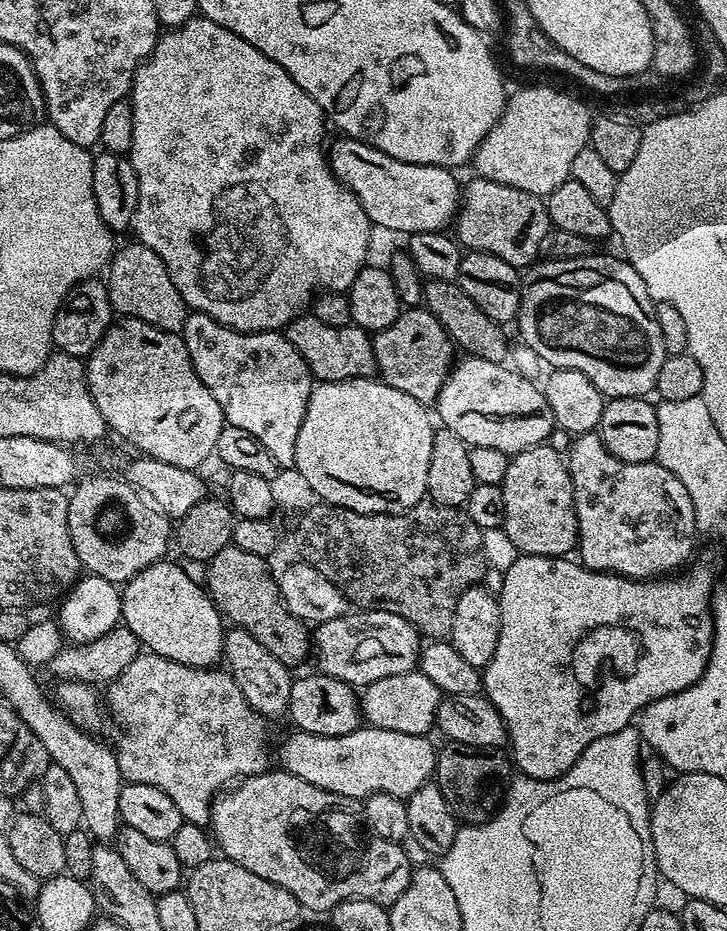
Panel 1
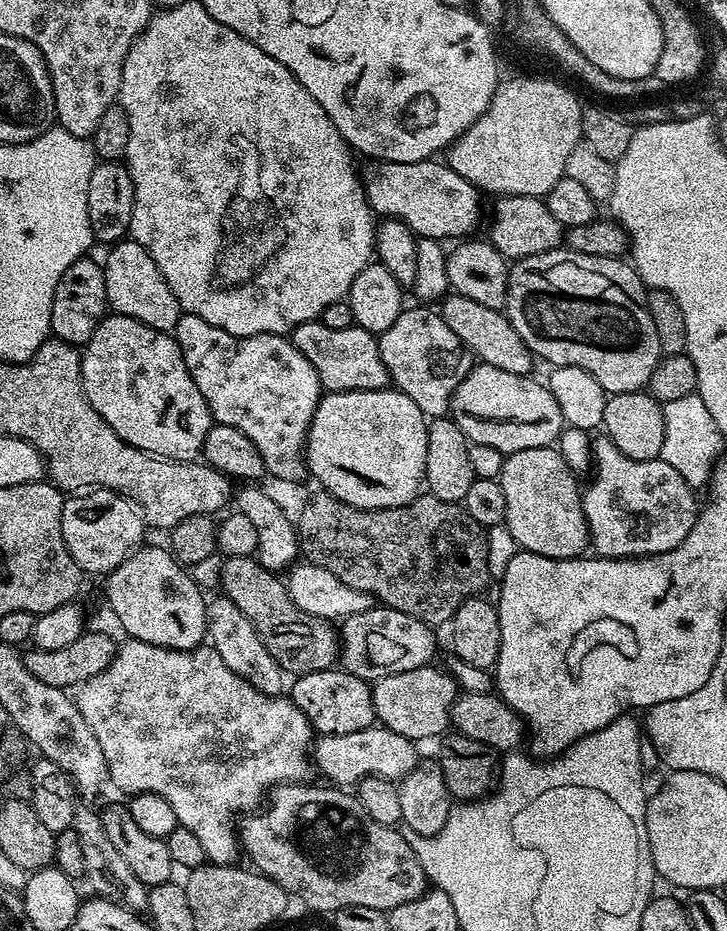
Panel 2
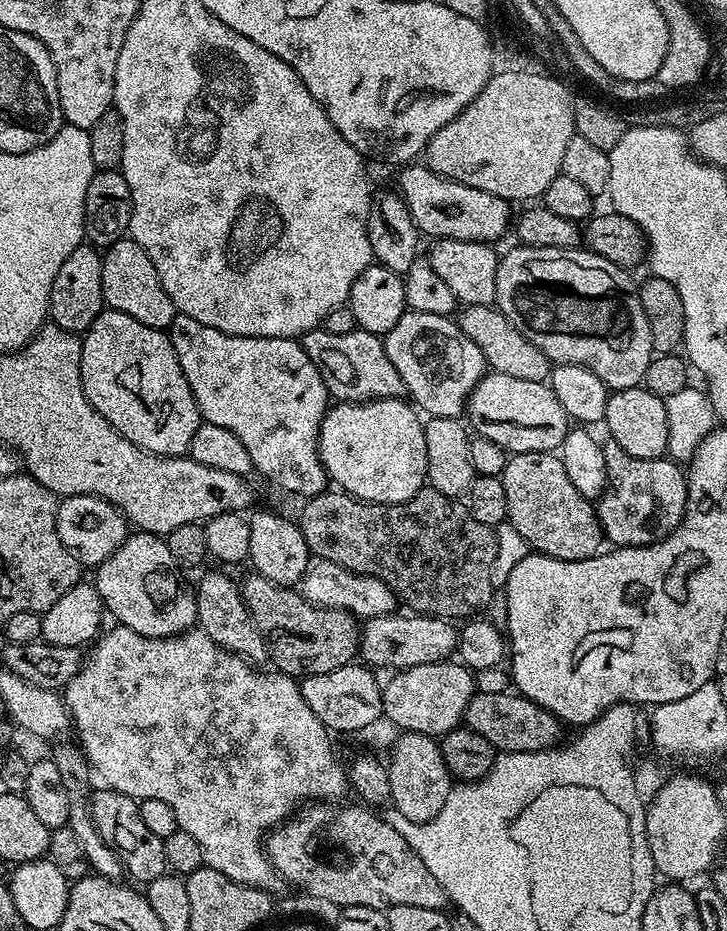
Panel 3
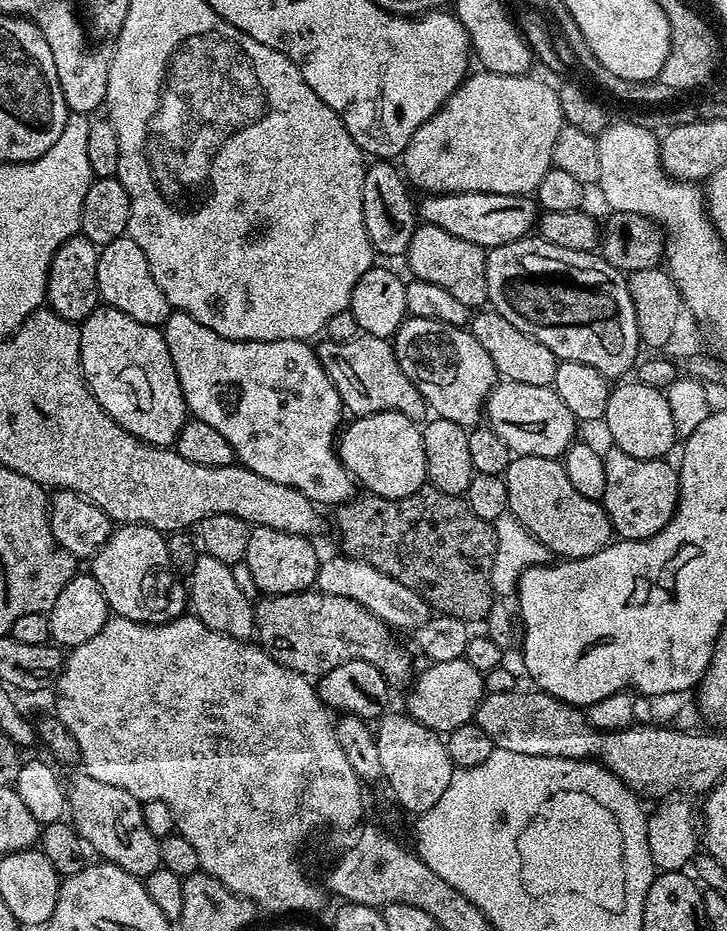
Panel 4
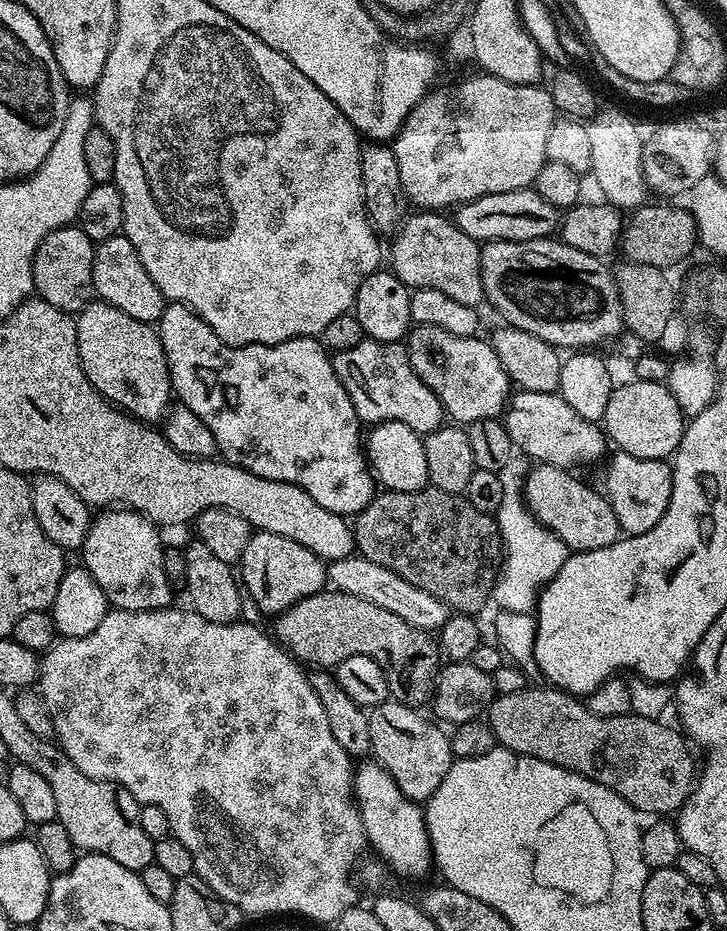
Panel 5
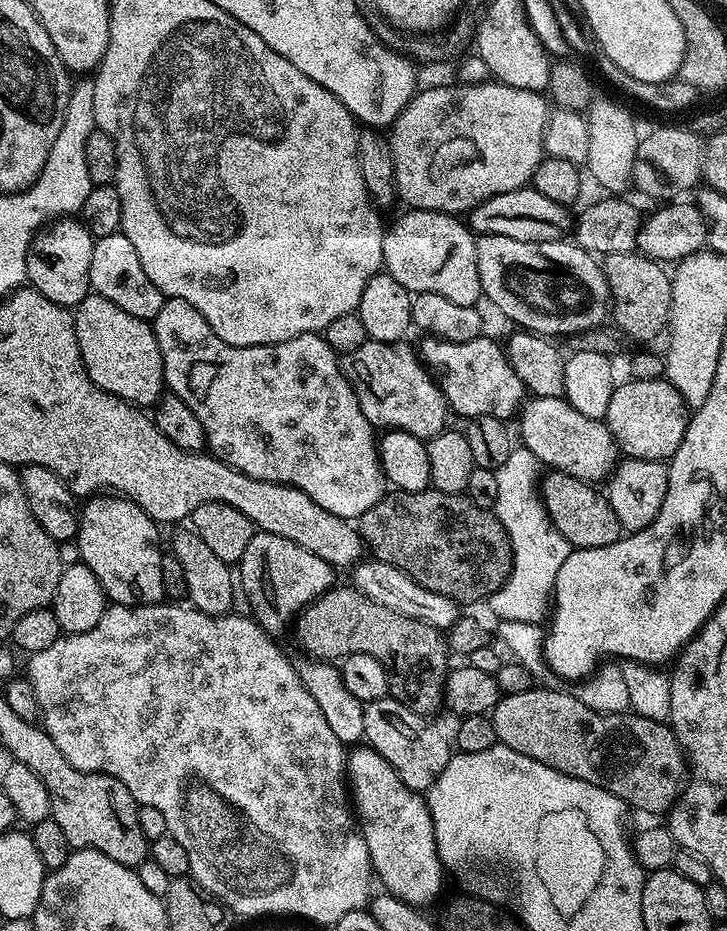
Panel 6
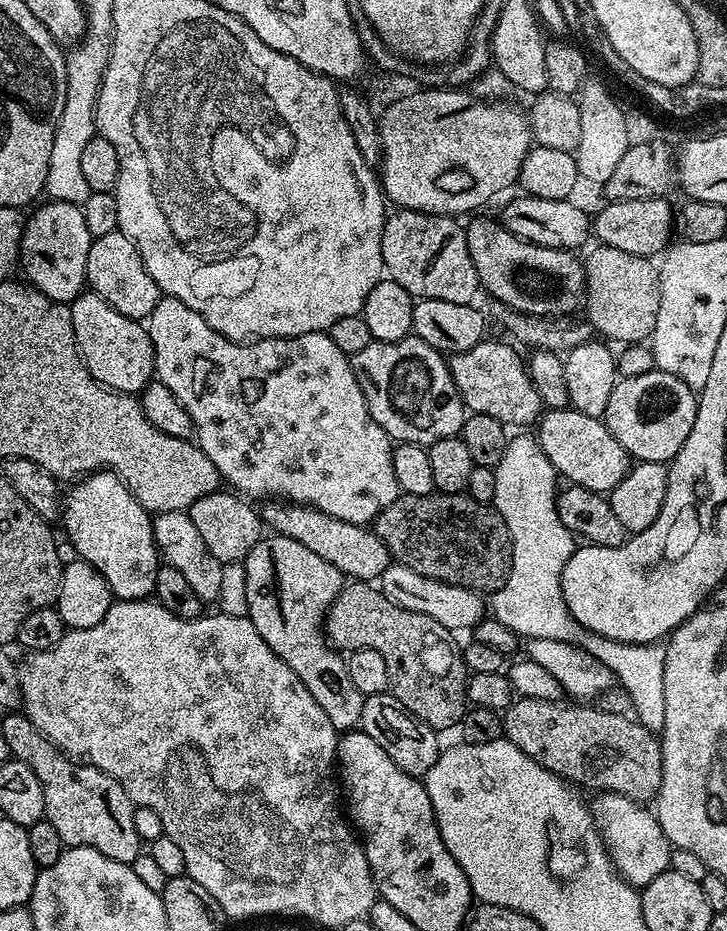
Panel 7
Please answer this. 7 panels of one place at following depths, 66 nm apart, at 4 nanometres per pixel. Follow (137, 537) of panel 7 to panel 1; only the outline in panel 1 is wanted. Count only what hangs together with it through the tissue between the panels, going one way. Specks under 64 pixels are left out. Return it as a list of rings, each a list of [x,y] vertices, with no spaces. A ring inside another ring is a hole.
[[[165,558],[146,566],[146,570],[134,574],[123,585],[120,597],[123,627],[131,630],[147,651],[167,660],[195,668],[219,665],[226,631],[222,613],[207,591],[188,577],[187,570],[170,561]]]

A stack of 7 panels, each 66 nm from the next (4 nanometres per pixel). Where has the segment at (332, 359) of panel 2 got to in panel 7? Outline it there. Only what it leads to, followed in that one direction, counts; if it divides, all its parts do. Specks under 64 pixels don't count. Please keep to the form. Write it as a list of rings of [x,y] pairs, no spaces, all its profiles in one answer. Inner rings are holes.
[[[409,334],[404,339],[394,342],[373,340],[370,346],[366,346],[366,350],[351,357],[351,361],[356,381],[360,383],[362,394],[366,398],[366,406],[374,422],[378,422],[378,426],[382,426],[382,430],[393,441],[430,446],[442,438],[459,436],[464,429],[466,415],[464,399],[461,398],[458,386],[452,377],[449,361],[438,349],[417,340],[415,335]]]

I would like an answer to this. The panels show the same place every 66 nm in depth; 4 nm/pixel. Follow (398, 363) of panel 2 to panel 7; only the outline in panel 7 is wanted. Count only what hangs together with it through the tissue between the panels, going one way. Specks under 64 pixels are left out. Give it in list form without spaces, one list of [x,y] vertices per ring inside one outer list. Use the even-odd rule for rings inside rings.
[[[485,338],[478,346],[455,353],[451,357],[450,367],[469,413],[490,414],[490,418],[498,418],[506,426],[535,425],[539,421],[542,415],[540,394],[532,375],[528,373],[525,357],[520,357],[510,345]]]

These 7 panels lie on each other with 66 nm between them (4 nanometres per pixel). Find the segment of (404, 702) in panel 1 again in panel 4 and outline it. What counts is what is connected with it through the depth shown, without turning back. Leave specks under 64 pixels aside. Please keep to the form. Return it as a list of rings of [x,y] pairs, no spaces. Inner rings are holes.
[[[464,657],[429,663],[428,668],[417,673],[407,691],[407,715],[419,724],[426,725],[433,732],[447,734],[458,726],[471,723],[475,719],[478,706],[486,695],[484,675]]]

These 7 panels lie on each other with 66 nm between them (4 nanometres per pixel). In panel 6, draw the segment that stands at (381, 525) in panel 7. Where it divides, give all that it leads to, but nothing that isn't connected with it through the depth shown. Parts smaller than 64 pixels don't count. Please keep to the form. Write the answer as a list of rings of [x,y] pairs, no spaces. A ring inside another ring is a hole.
[[[431,486],[423,492],[389,491],[377,504],[370,506],[366,514],[360,516],[358,531],[367,551],[379,563],[394,566],[418,582],[418,586],[426,586],[426,590],[434,590],[434,594],[449,596],[457,602],[487,601],[512,573],[511,538],[502,522],[494,511],[480,508],[464,494],[446,494]]]

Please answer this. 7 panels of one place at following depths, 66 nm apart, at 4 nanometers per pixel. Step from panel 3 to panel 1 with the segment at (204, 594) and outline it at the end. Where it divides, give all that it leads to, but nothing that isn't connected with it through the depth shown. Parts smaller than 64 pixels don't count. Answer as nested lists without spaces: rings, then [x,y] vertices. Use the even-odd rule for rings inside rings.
[[[239,626],[229,627],[224,634],[222,660],[227,671],[232,673],[238,690],[242,690],[242,698],[246,698],[253,712],[265,718],[283,717],[287,713],[293,673],[288,673],[291,672],[289,665],[278,662],[278,658],[274,658],[274,654],[270,654],[266,646],[262,646],[262,642],[254,638],[254,634],[250,634],[245,628]]]

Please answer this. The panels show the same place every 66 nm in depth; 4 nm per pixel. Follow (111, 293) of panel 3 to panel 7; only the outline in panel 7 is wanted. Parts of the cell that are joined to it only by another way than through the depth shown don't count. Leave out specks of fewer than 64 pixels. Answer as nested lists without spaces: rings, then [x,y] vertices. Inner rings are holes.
[[[117,230],[95,237],[88,251],[86,270],[87,287],[97,292],[110,306],[114,306],[118,314],[126,314],[126,318],[147,321],[154,306],[158,306],[161,290],[154,282],[154,278],[150,278],[134,242],[130,242],[130,238],[126,238],[124,232]]]

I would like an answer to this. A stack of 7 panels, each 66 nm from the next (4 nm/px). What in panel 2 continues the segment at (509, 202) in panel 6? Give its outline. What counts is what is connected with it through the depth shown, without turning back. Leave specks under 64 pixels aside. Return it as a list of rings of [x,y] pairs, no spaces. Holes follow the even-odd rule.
[[[433,158],[422,162],[385,160],[373,163],[368,176],[366,172],[362,180],[373,213],[380,218],[400,220],[417,237],[425,240],[456,242],[471,237],[480,224],[482,193],[447,163],[440,161],[439,164],[438,161]]]

